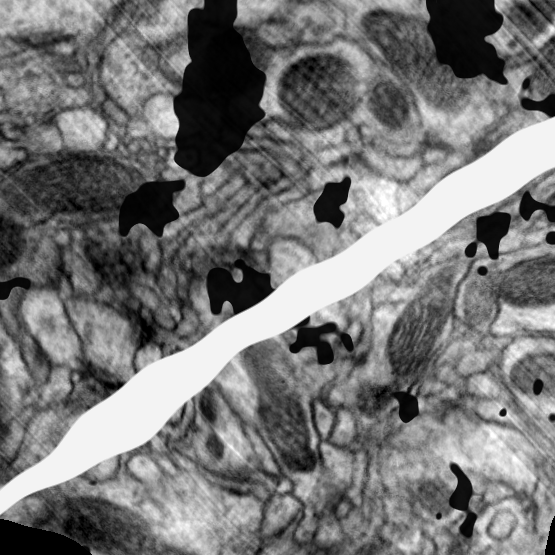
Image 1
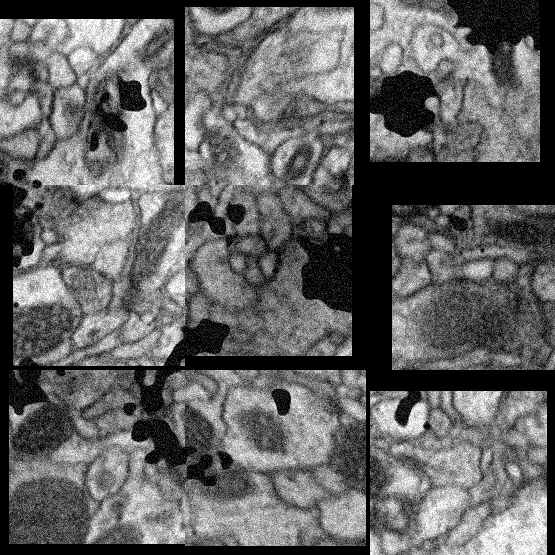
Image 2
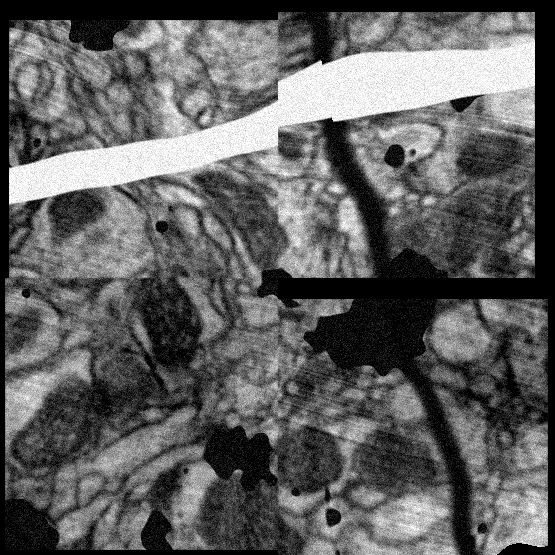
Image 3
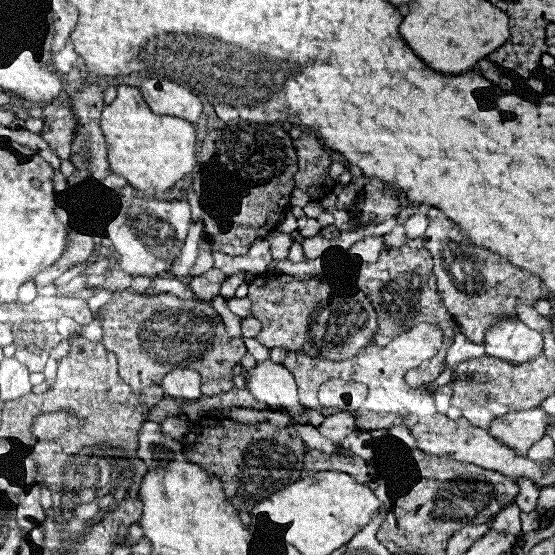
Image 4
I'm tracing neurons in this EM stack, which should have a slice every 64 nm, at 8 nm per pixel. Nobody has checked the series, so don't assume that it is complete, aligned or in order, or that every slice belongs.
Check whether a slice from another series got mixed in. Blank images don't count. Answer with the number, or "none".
4

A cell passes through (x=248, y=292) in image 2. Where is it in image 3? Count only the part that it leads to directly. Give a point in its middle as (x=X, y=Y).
(x=255, y=312)

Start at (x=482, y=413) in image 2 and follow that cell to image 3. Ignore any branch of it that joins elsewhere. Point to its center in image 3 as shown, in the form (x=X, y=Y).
(x=458, y=335)

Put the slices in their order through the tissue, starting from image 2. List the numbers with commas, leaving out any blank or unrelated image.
2, 1, 3

